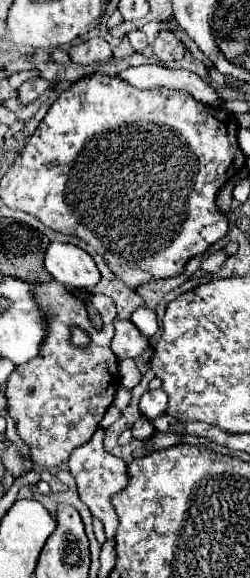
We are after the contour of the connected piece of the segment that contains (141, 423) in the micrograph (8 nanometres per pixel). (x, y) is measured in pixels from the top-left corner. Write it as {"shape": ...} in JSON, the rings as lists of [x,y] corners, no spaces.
{"shape":[[[139,417],[131,431],[133,431],[133,437],[135,437],[135,439],[149,439],[149,437],[155,433],[155,425],[153,425],[153,421],[147,419],[147,417]]]}

